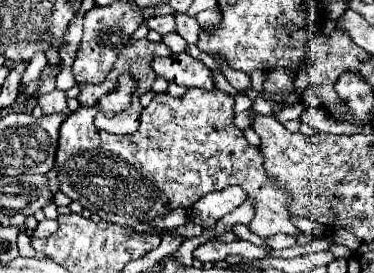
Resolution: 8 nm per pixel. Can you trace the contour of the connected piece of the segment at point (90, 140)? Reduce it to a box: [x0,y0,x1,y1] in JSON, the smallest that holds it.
[56,88,300,238]

